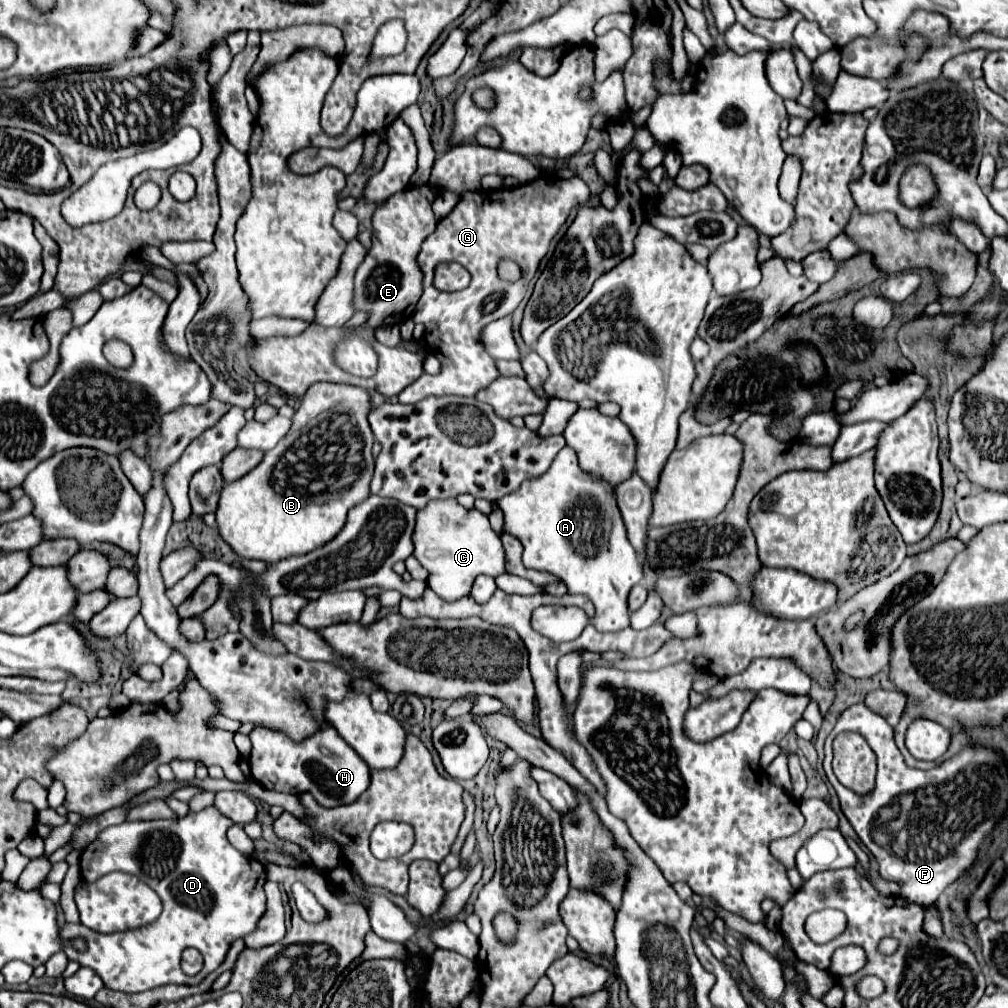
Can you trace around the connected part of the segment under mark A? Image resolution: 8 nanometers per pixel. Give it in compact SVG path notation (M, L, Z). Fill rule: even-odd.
M565 447L559 451L557 459L553 459L549 471L537 479L525 481L517 491L505 495L497 501L499 507L505 513L505 525L503 533L513 535L523 545L523 565L527 569L547 571L559 581L565 583L567 593L573 595L573 591L587 595L595 605L595 627L601 633L613 633L629 627L629 609L627 609L627 595L633 585L643 581L643 565L637 559L637 551L631 547L627 539L627 529L621 519L615 491L613 487L587 473L581 471L577 463L577 453L571 447Z

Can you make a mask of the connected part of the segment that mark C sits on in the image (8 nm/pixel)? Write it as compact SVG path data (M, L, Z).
M431 499L417 511L413 545L413 557L429 571L427 585L449 601L469 595L477 575L497 577L505 573L503 545L499 535L489 527L487 515L477 509L465 509L455 499Z

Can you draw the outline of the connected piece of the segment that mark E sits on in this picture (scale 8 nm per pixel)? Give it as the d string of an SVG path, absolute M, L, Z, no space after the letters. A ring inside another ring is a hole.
M431 185L403 189L373 215L373 245L355 273L355 311L367 313L365 327L381 327L387 323L399 323L401 317L409 317L421 297L421 271L417 267L417 251L427 235L435 231L435 215L431 203L435 189Z

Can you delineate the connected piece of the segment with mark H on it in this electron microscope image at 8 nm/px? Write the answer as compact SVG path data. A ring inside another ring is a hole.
M325 727L321 735L305 739L305 743L293 743L287 735L269 729L253 729L249 733L251 777L269 791L279 793L311 793L321 807L339 807L353 803L371 785L371 769L365 761L337 735L335 727Z

